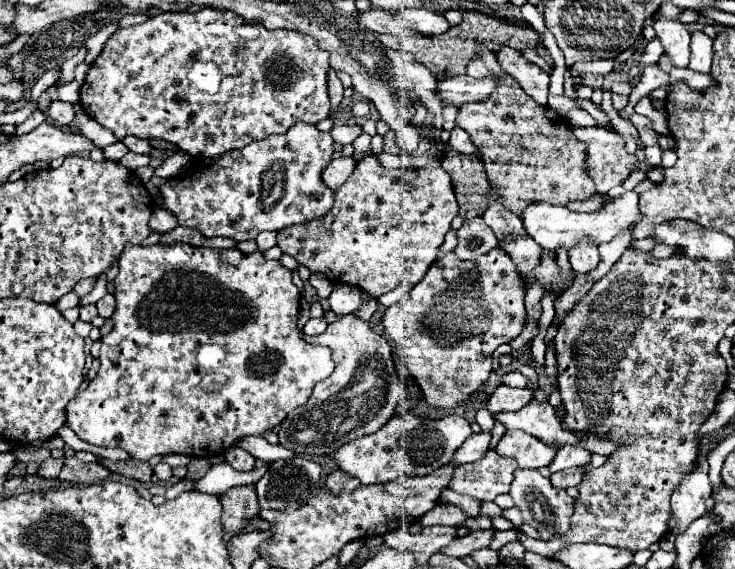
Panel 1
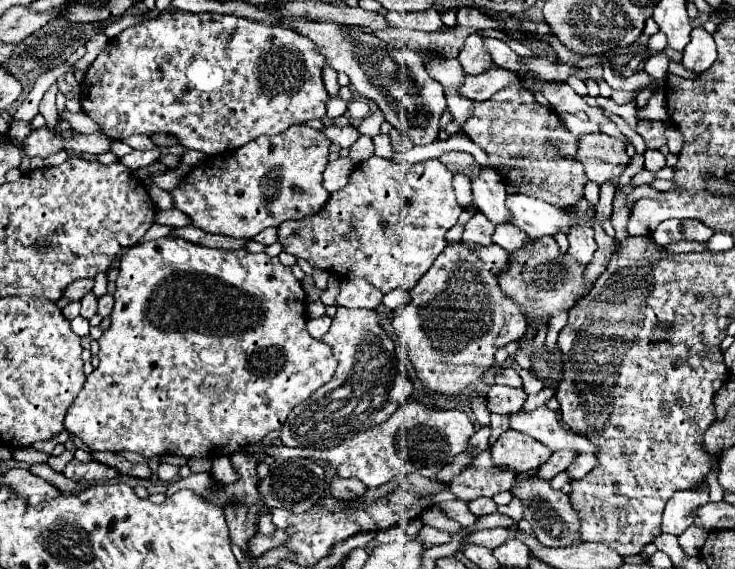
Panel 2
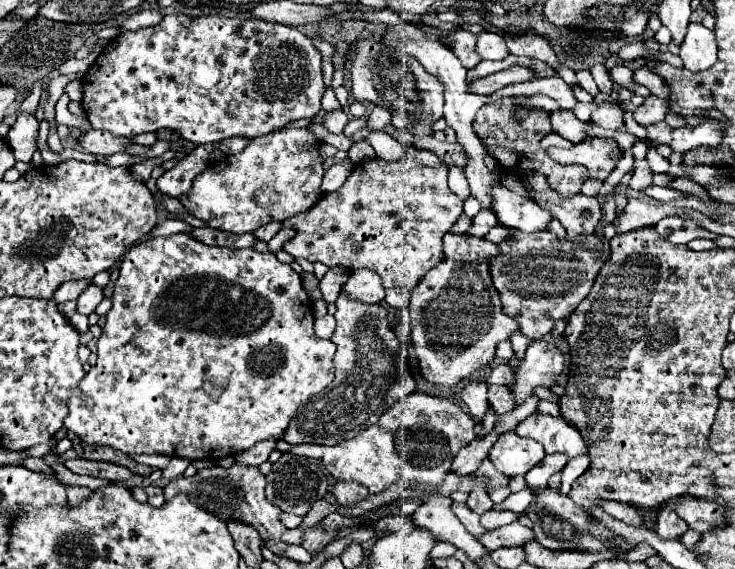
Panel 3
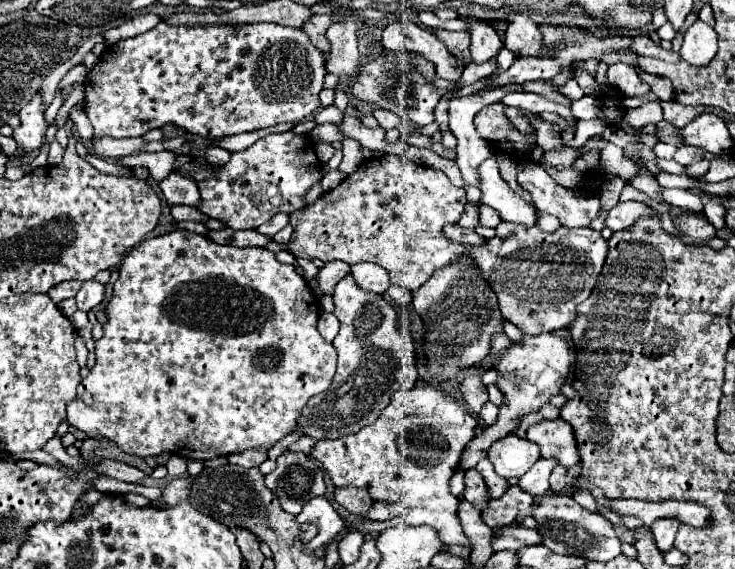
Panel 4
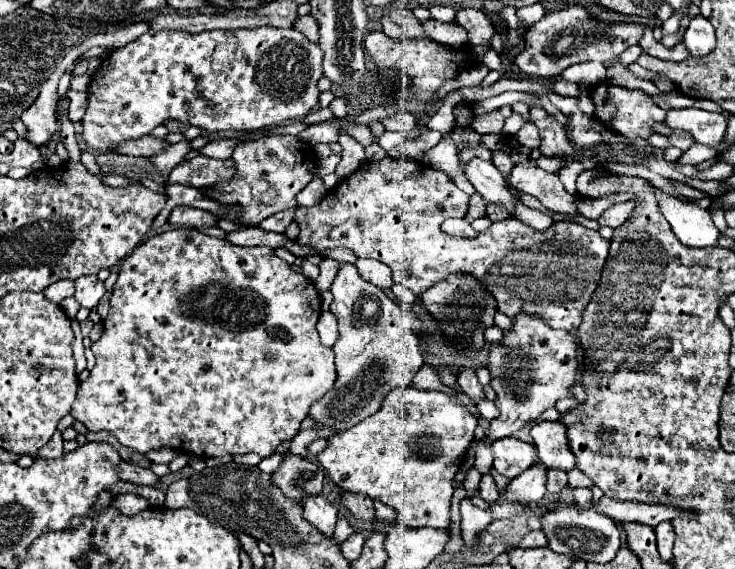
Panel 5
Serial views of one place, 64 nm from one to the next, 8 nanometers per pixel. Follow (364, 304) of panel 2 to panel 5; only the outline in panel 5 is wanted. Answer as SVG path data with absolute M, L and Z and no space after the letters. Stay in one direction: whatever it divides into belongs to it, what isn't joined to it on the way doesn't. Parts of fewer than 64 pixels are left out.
M358 258L358 260L356 260L356 266L358 266L360 274L362 274L366 280L370 280L372 284L380 284L382 290L386 290L386 288L390 288L390 286L394 284L394 280L392 280L392 270L390 270L386 264L378 262L378 260Z

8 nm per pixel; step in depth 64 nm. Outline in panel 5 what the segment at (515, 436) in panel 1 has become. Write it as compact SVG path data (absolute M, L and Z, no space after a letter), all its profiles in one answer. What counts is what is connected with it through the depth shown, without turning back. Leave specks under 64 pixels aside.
M500 438L492 442L494 468L508 480L516 478L524 468L534 464L534 448L518 438Z

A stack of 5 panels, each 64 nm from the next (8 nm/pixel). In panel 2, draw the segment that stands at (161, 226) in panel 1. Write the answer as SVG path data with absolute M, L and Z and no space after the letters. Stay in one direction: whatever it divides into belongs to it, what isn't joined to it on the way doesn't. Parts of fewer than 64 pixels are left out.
M172 208L172 210L158 210L158 212L156 212L156 222L158 222L158 224L166 224L166 226L174 226L174 228L192 224L192 220L190 220L184 212L180 212L178 208Z

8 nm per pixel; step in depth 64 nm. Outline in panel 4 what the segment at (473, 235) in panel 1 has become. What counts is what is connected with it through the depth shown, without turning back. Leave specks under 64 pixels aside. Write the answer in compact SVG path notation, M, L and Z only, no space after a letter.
M480 206L480 224L488 226L488 228L496 228L500 224L500 214L494 208L488 206Z

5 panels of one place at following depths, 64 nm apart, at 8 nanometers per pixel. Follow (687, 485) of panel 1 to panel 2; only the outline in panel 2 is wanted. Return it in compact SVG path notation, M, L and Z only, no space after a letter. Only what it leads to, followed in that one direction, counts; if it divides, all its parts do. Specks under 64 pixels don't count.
M708 488L676 492L662 514L662 532L680 536L692 524L692 510L708 502Z

